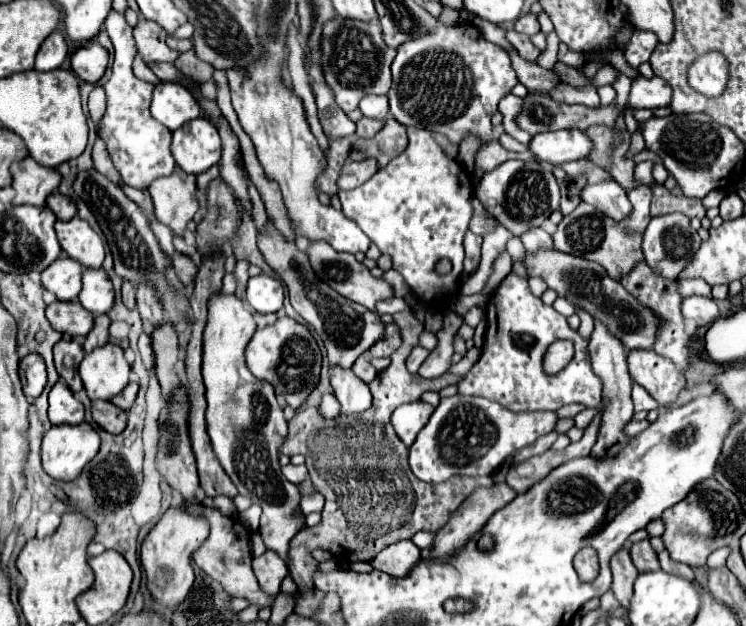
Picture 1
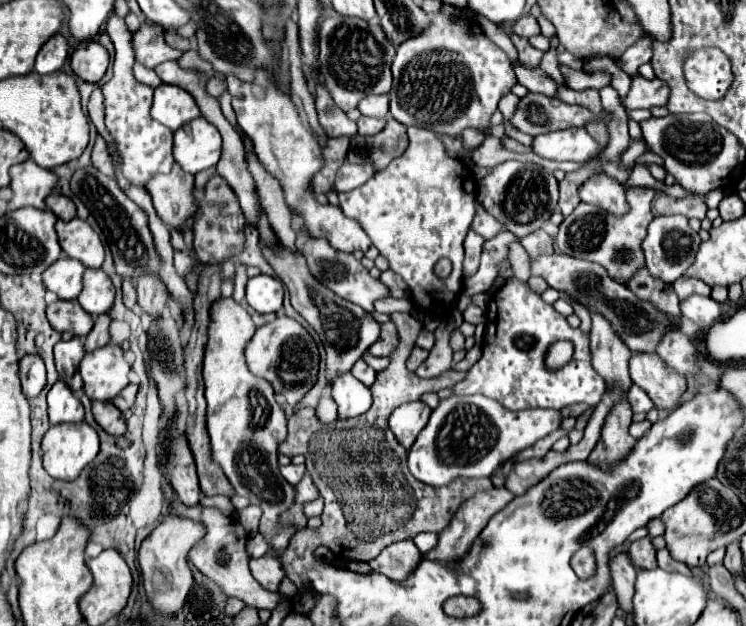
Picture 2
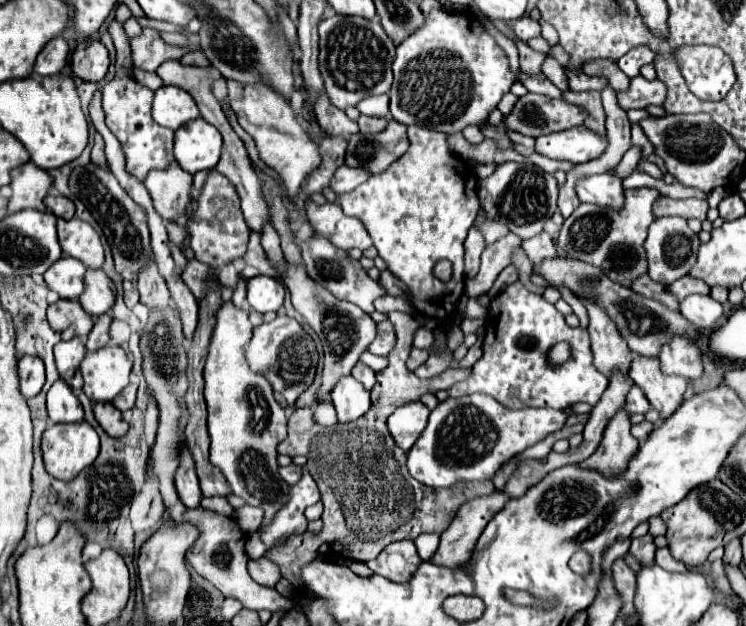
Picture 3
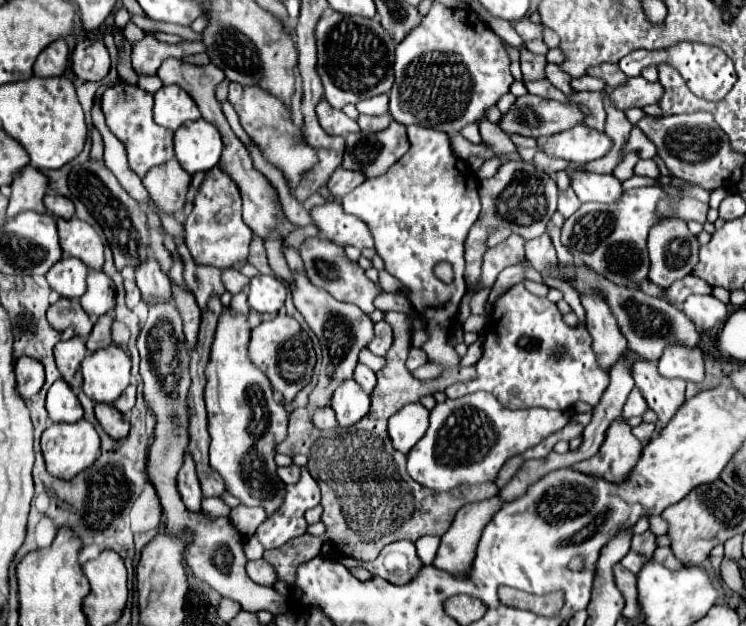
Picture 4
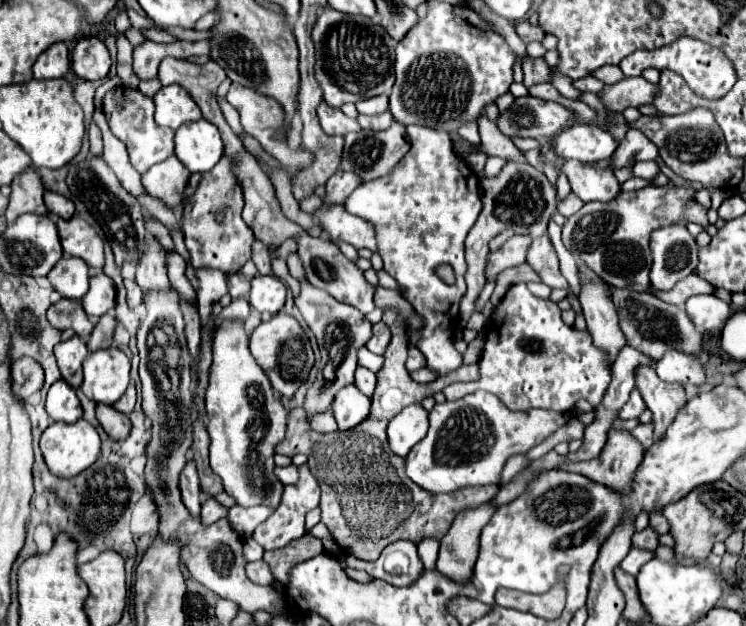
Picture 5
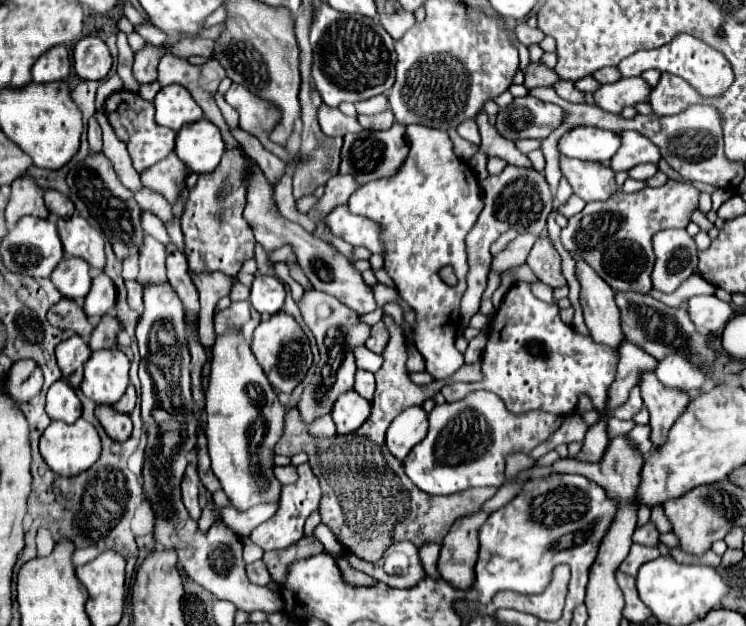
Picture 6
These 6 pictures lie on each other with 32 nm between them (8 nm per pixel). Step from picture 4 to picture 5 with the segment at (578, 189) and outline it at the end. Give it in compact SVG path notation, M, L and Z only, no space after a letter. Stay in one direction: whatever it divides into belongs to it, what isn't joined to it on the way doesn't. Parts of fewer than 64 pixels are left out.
M566 160L562 172L568 176L572 192L582 202L608 202L620 194L620 184L612 170L596 170L590 164L580 164L576 160Z

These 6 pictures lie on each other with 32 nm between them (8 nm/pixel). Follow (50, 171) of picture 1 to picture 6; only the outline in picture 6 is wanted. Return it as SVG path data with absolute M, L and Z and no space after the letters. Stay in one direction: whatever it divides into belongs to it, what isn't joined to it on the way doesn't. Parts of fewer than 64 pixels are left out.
M24 174L24 176L16 178L16 182L12 182L12 194L10 194L10 202L6 208L8 228L12 228L12 224L16 224L16 220L20 220L20 216L28 216L28 214L46 218L48 210L42 200L40 186L36 184L36 180L30 174Z

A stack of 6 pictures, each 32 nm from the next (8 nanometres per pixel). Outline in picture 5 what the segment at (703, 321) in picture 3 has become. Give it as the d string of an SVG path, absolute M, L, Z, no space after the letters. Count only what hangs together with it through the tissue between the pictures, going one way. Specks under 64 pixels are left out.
M690 296L686 300L686 314L696 328L722 330L730 318L730 306L720 298L712 296Z

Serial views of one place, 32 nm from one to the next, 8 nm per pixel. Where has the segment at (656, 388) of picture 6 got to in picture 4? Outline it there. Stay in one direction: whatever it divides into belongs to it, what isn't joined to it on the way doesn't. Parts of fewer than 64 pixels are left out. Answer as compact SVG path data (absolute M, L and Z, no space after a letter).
M636 360L632 364L632 378L642 390L648 406L658 414L656 428L662 428L684 404L684 380L664 378L658 372L658 364L652 360Z

